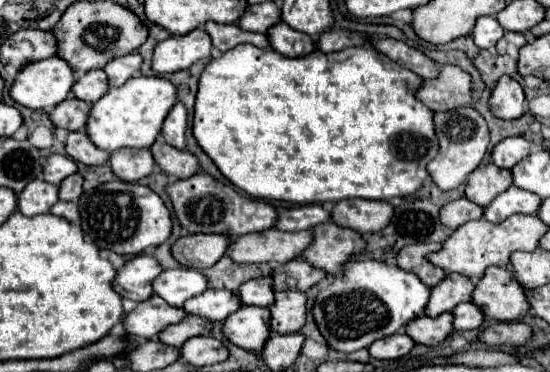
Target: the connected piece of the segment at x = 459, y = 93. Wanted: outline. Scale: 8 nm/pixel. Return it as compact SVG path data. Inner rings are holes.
M442 64L440 76L424 80L416 96L430 110L442 112L470 104L470 74L454 64Z

